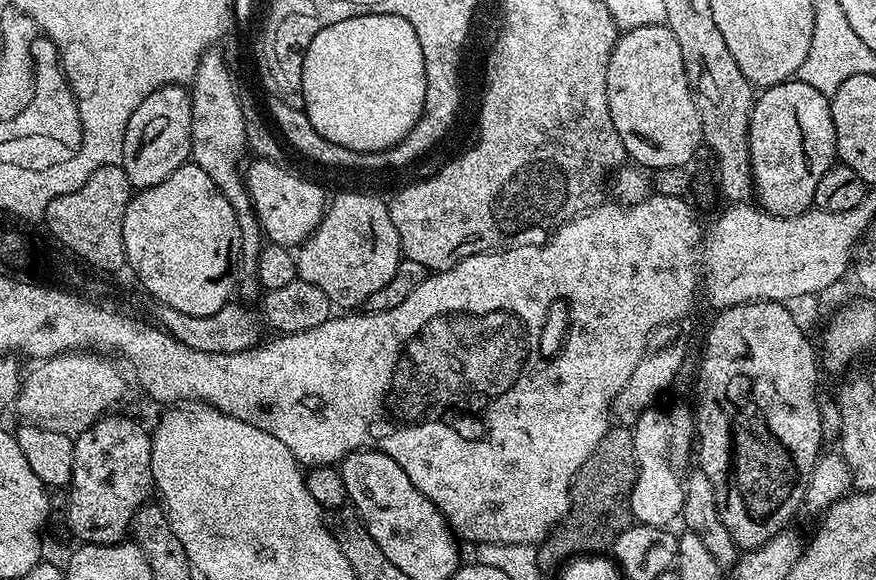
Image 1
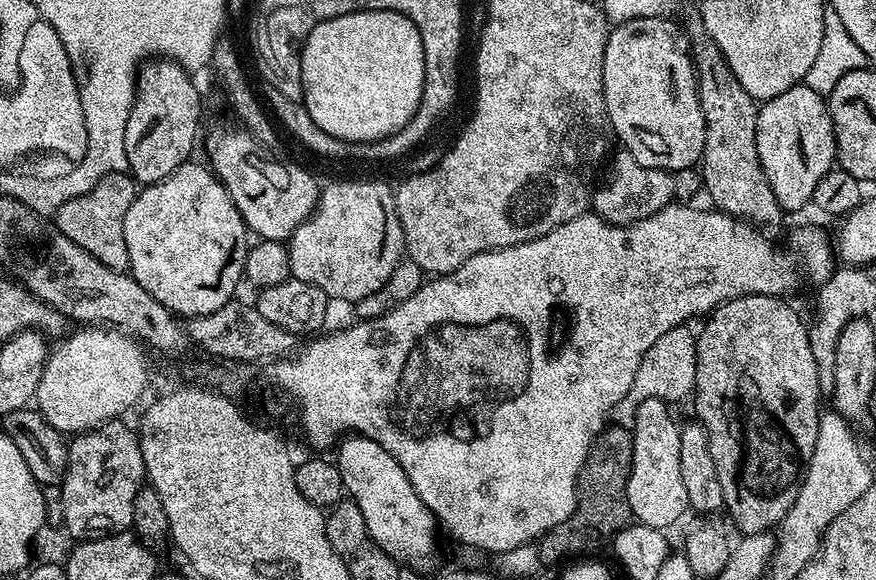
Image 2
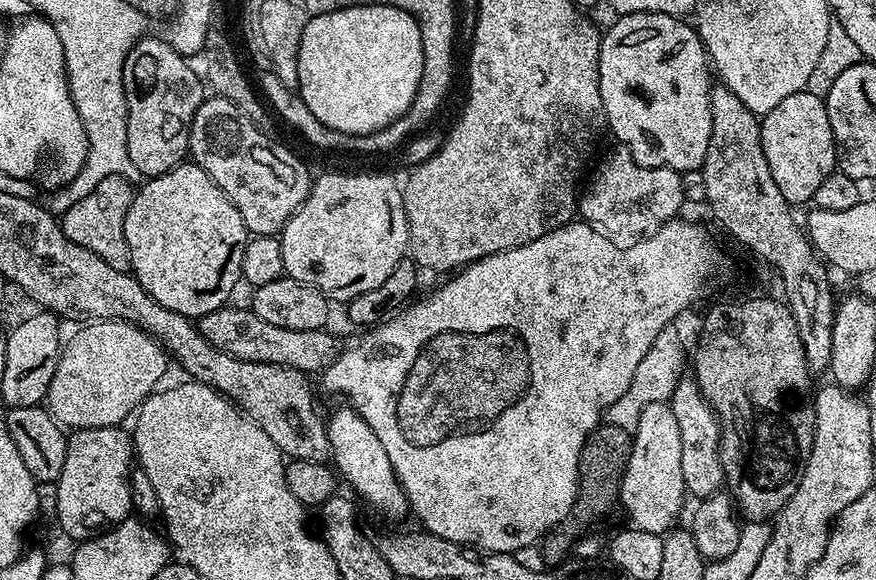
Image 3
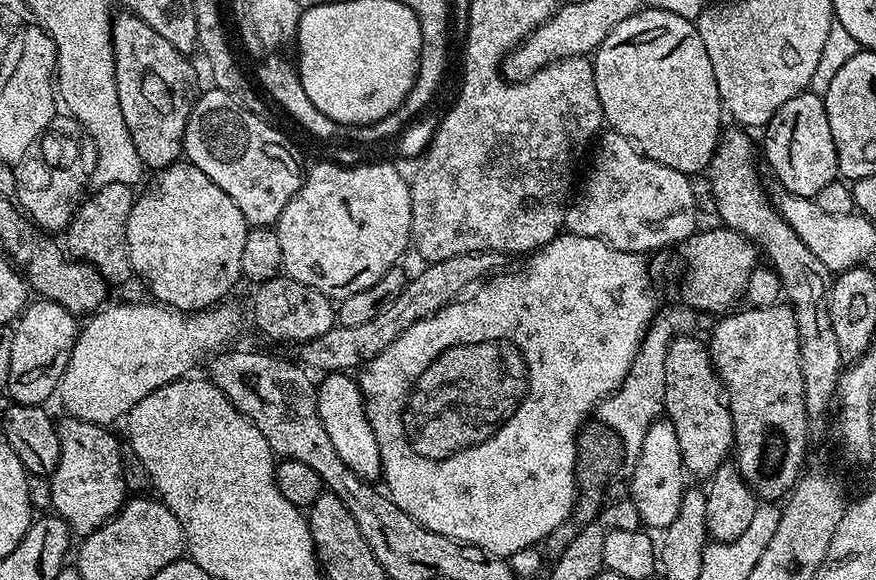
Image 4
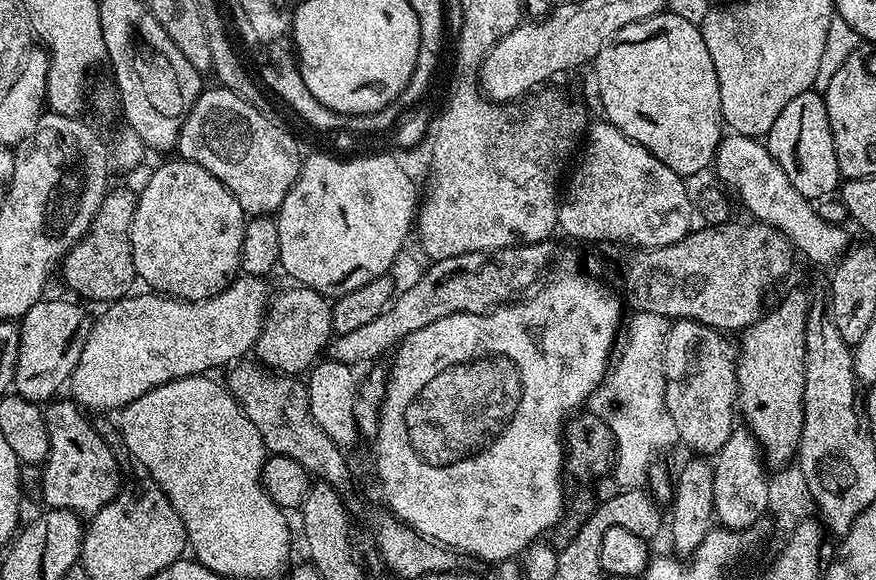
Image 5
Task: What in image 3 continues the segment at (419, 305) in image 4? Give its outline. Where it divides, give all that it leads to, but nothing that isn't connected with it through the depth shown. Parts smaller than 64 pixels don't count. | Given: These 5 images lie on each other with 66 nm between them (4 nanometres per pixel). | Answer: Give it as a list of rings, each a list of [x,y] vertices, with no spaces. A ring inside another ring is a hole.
[[[225,306],[217,312],[199,317],[198,327],[201,334],[212,345],[234,358],[242,358],[246,362],[266,362],[267,364],[284,364],[305,374],[323,373],[325,368],[336,360],[342,351],[334,337],[324,328],[314,330],[286,330],[286,326],[274,326],[266,322],[266,318],[258,318],[251,307],[232,308]]]

